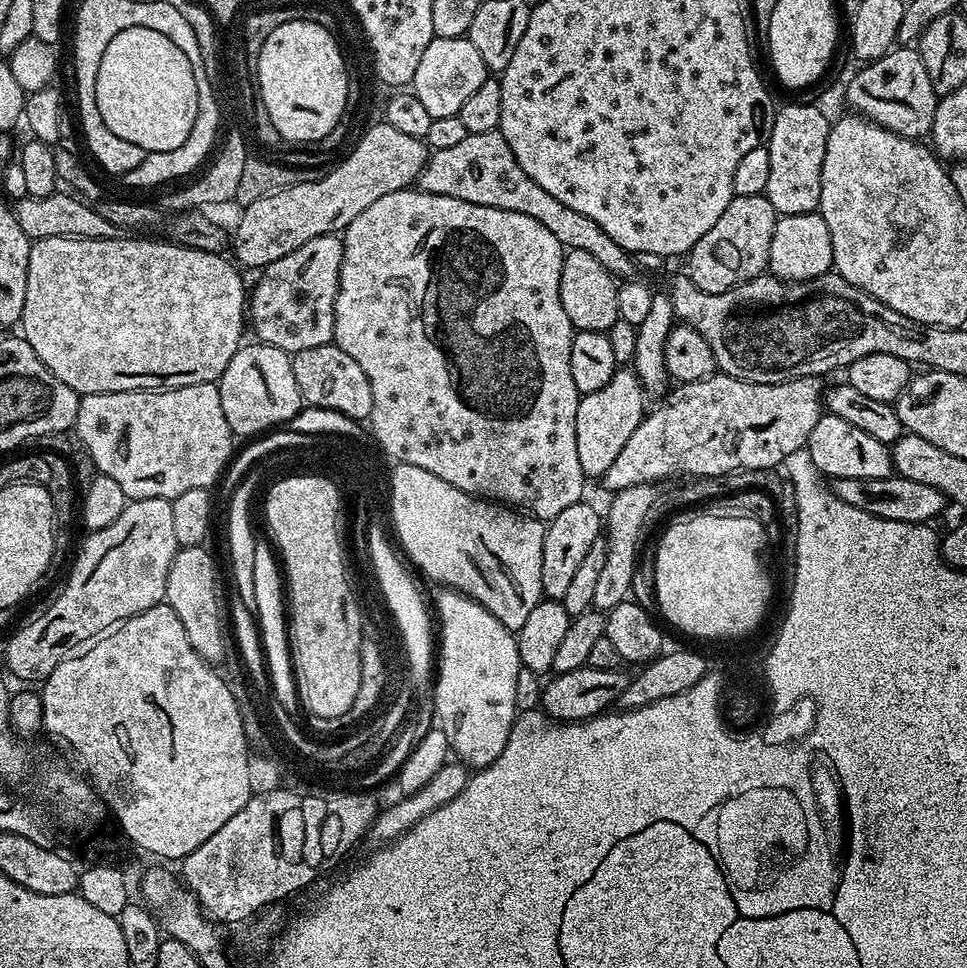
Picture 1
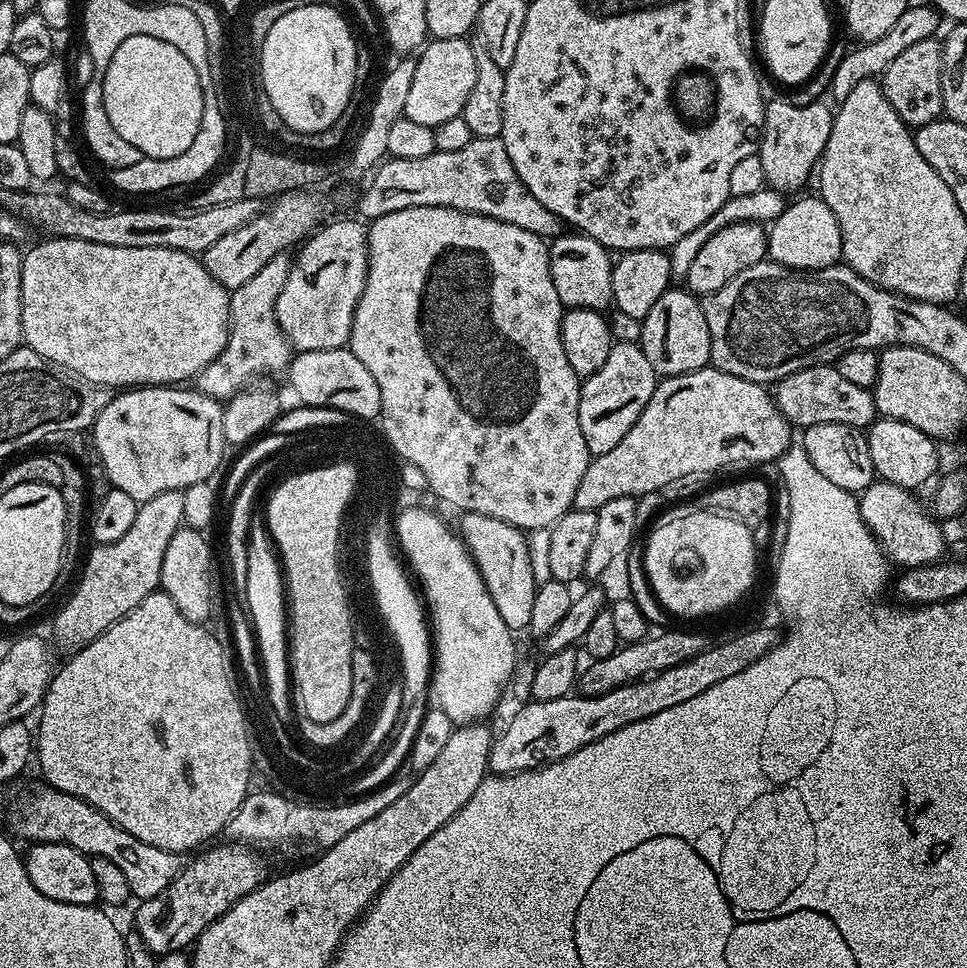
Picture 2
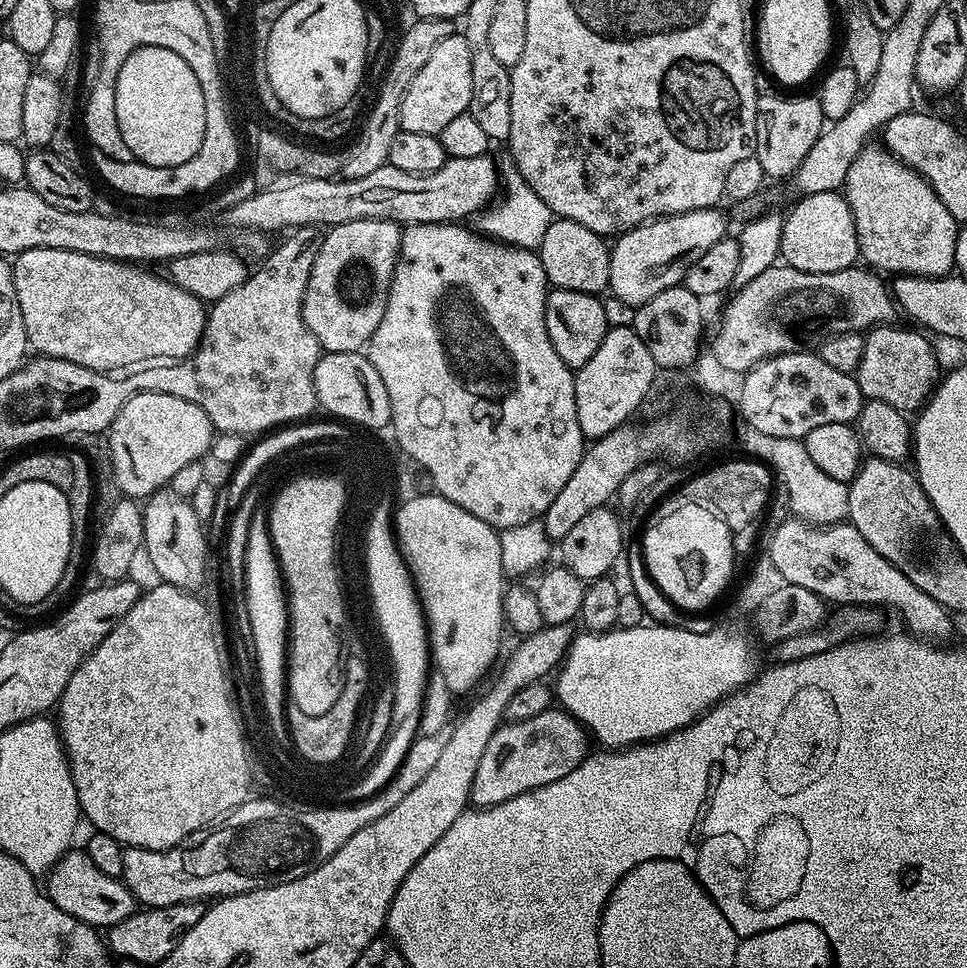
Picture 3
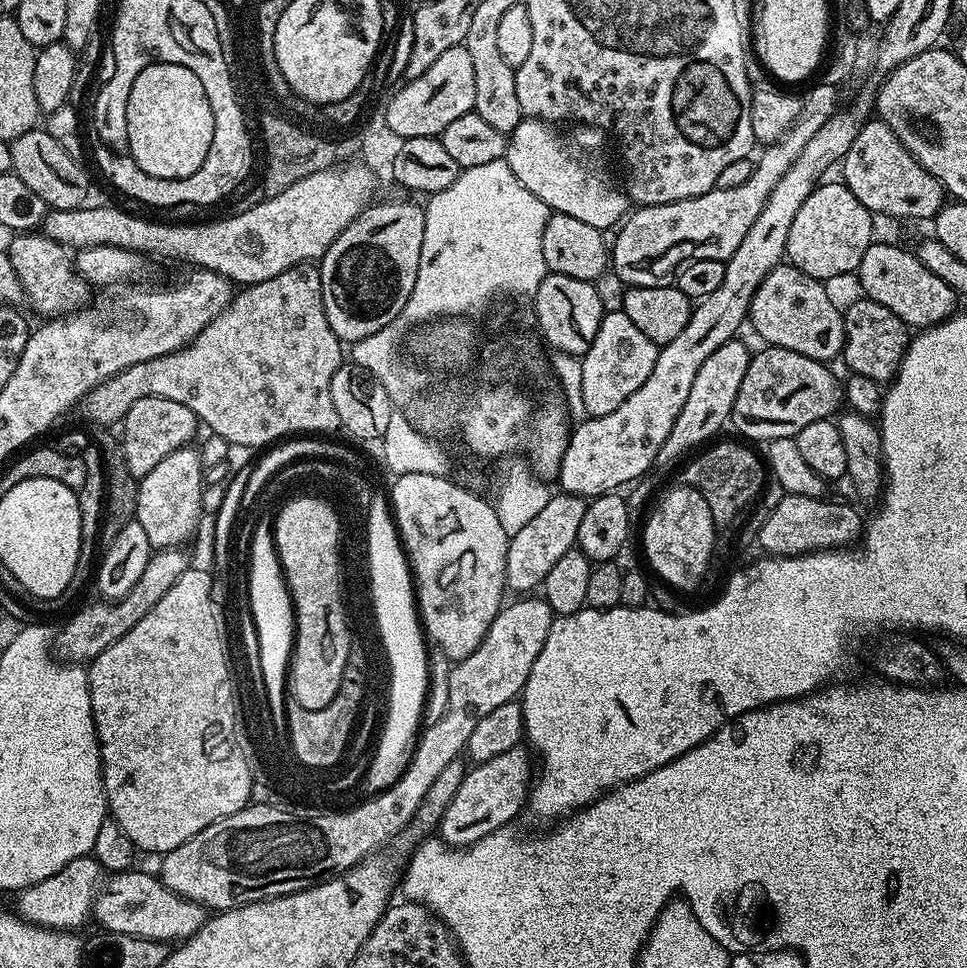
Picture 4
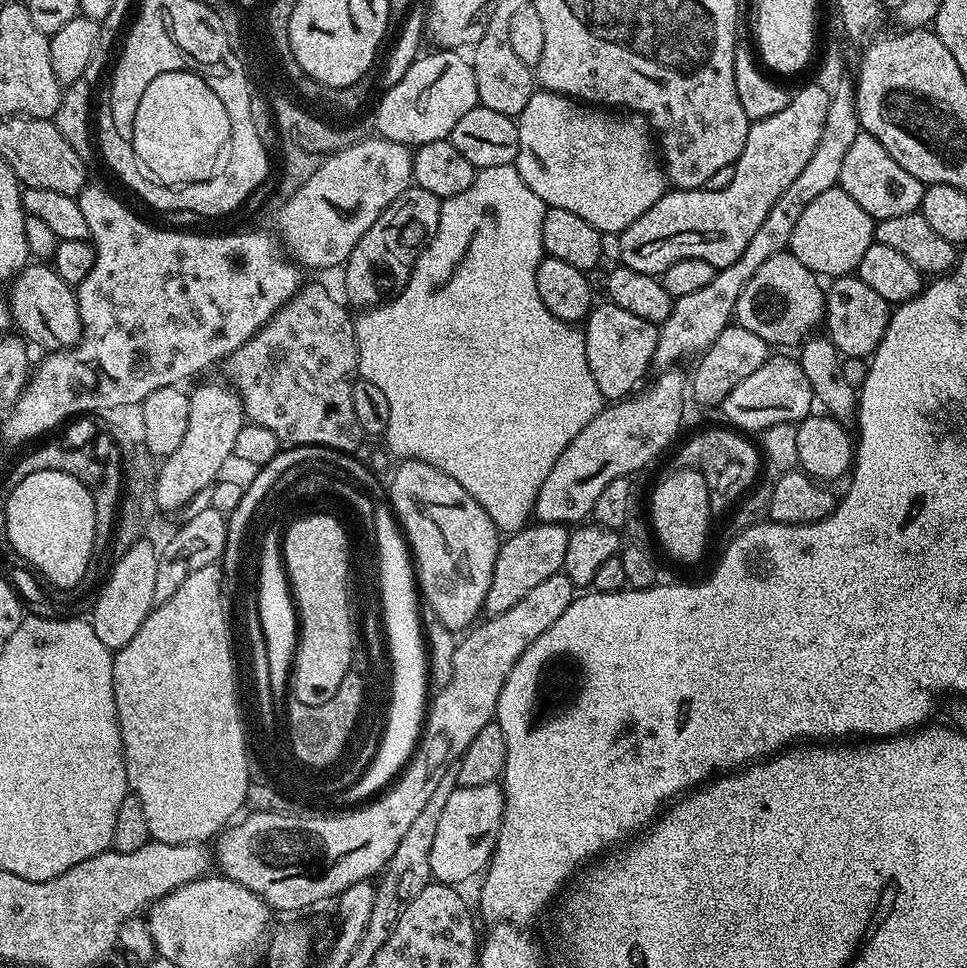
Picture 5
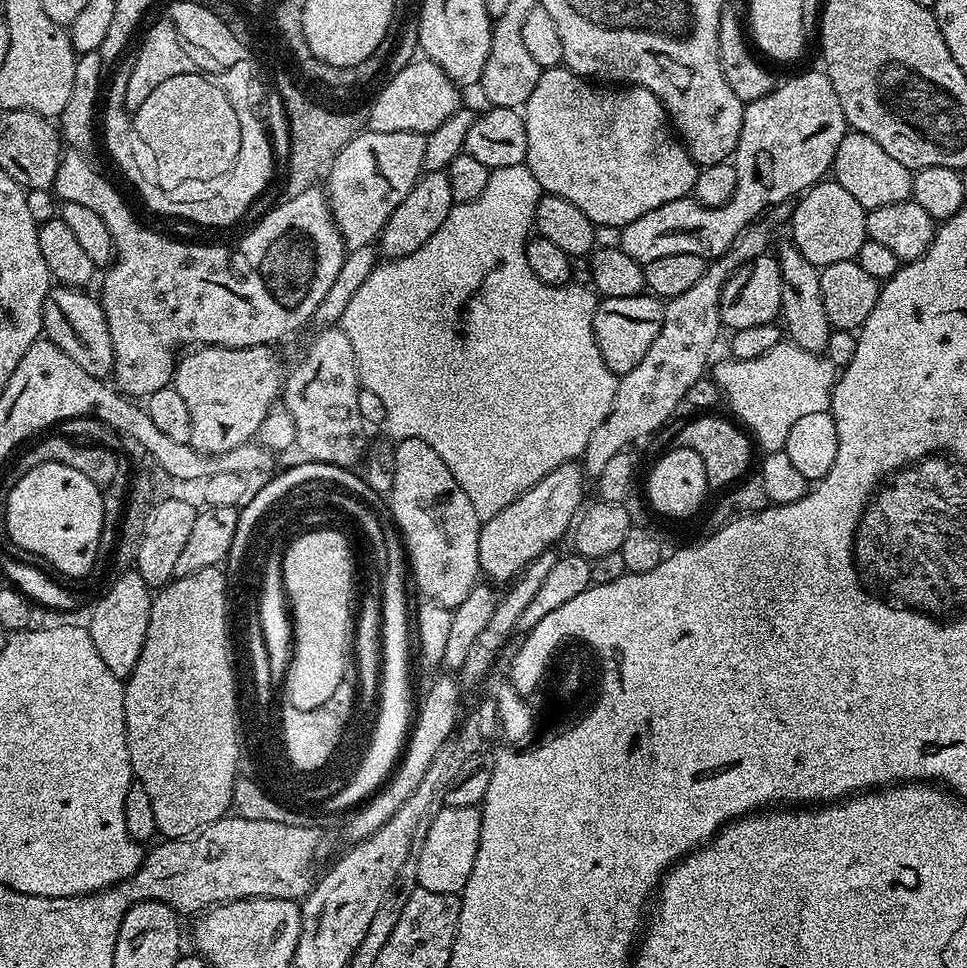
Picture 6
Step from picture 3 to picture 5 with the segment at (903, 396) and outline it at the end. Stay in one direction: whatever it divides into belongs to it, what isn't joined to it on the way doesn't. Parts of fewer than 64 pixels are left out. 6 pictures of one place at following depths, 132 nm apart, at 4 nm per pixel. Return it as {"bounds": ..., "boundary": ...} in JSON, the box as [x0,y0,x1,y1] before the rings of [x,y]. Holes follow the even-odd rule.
{"bounds":[824,274,890,357],"boundary":[[[856,274],[837,276],[829,284],[832,285],[827,285],[824,302],[828,339],[834,342],[841,357],[871,357],[888,329],[890,303]]]}

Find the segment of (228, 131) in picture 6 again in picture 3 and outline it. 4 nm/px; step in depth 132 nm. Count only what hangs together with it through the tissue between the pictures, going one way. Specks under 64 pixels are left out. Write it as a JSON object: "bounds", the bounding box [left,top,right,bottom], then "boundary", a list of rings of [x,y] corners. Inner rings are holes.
{"bounds":[114,46,206,168],"boundary":[[[146,46],[134,50],[122,62],[118,70],[118,82],[114,94],[114,110],[118,110],[118,130],[122,130],[122,139],[130,146],[133,157],[150,166],[173,168],[198,154],[198,146],[202,146],[202,138],[206,130],[206,106],[202,86],[198,78],[194,78],[194,70],[186,66],[178,54],[169,48]]]}

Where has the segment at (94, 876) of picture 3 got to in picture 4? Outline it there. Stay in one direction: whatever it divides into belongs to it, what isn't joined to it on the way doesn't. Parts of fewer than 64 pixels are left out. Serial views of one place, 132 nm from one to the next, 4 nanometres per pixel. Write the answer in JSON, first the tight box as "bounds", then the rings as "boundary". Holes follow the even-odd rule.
{"bounds":[91,870,206,942],"boundary":[[[129,870],[109,875],[92,901],[91,915],[104,932],[130,934],[134,938],[183,942],[194,935],[206,919],[204,905],[174,894],[160,881],[159,875]]]}

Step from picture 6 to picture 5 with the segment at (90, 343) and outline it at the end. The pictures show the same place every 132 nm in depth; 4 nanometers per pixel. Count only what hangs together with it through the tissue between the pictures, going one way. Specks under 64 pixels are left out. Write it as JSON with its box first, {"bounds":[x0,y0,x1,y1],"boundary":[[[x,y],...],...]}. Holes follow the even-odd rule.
{"bounds":[10,263,84,350],"boundary":[[[29,263],[10,285],[10,303],[15,327],[33,345],[41,344],[44,350],[63,350],[75,348],[80,343],[84,327],[76,301],[76,288],[67,284],[51,263]]]}

